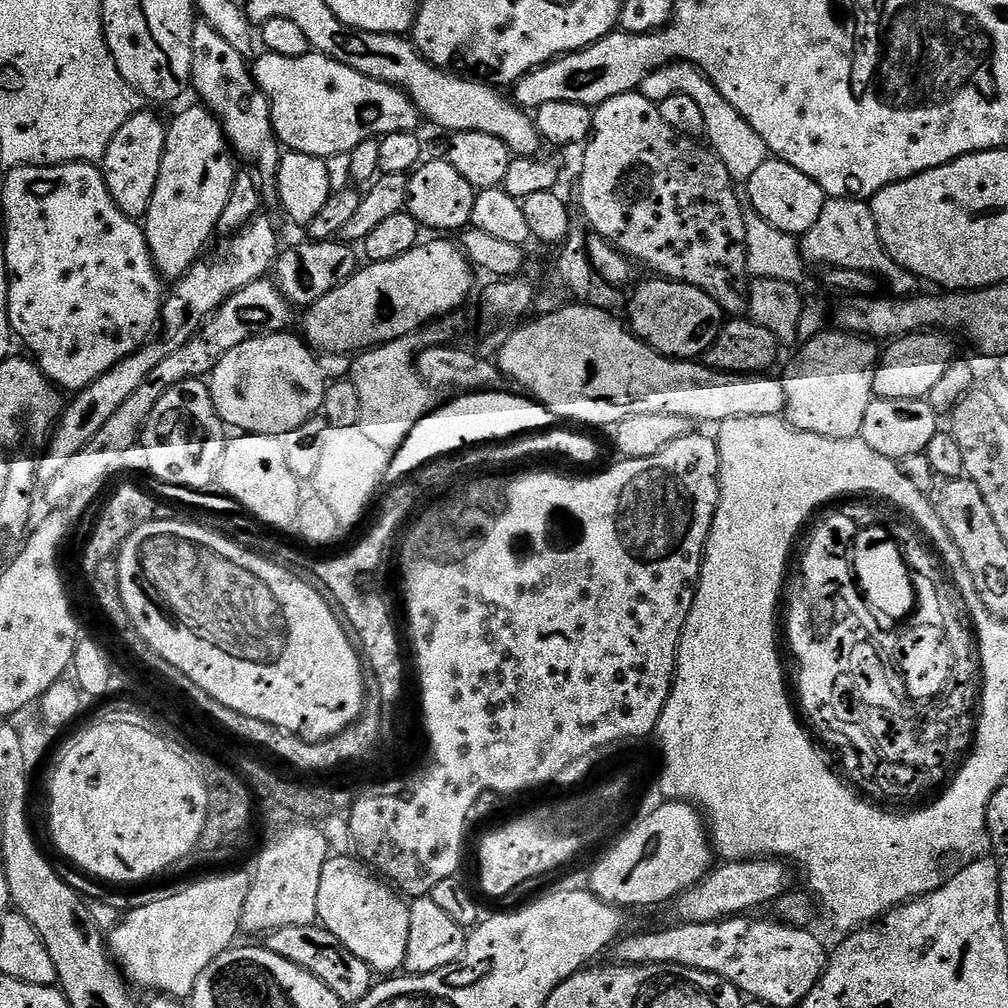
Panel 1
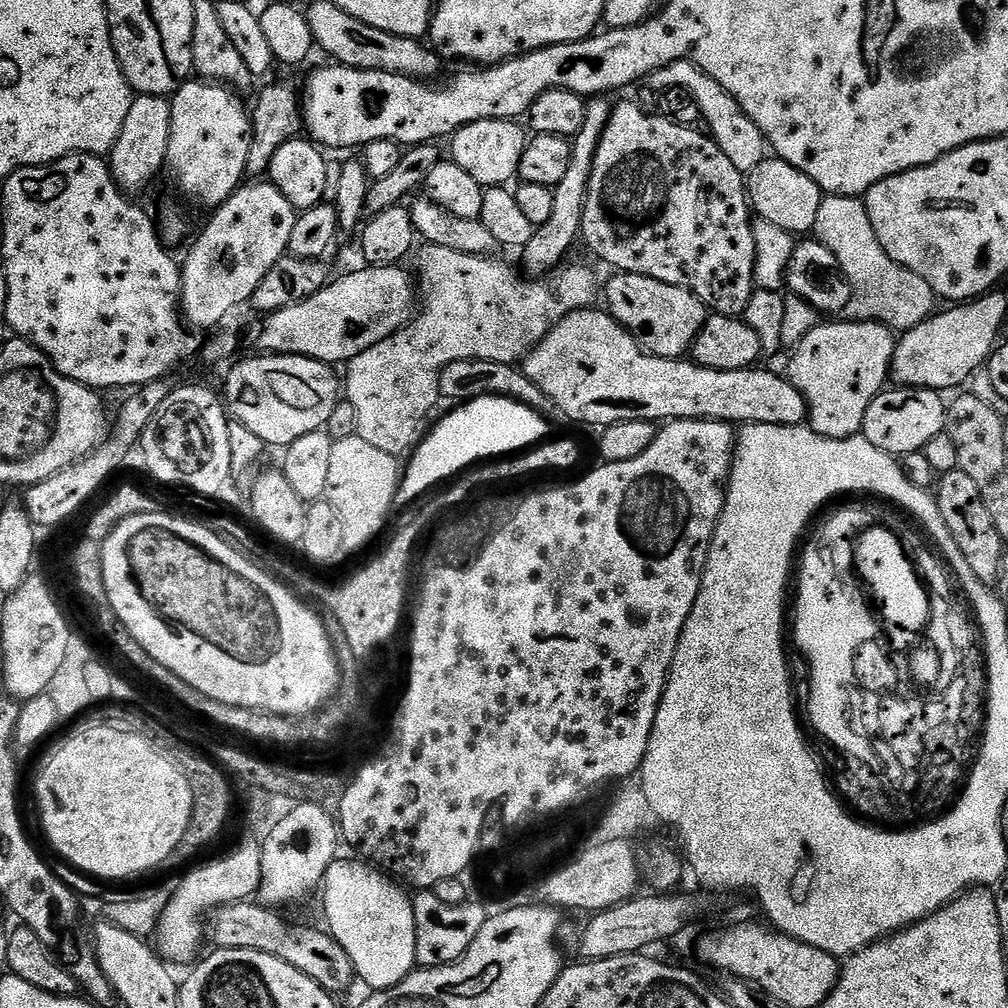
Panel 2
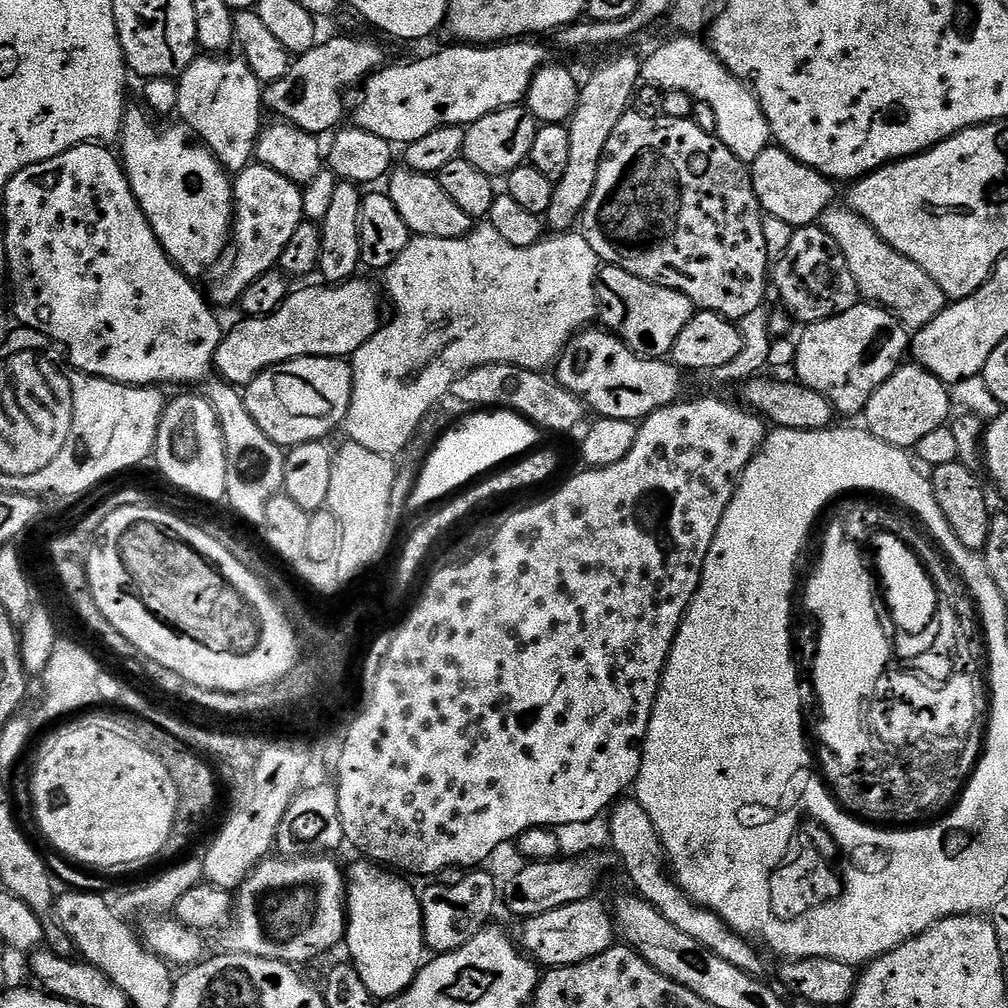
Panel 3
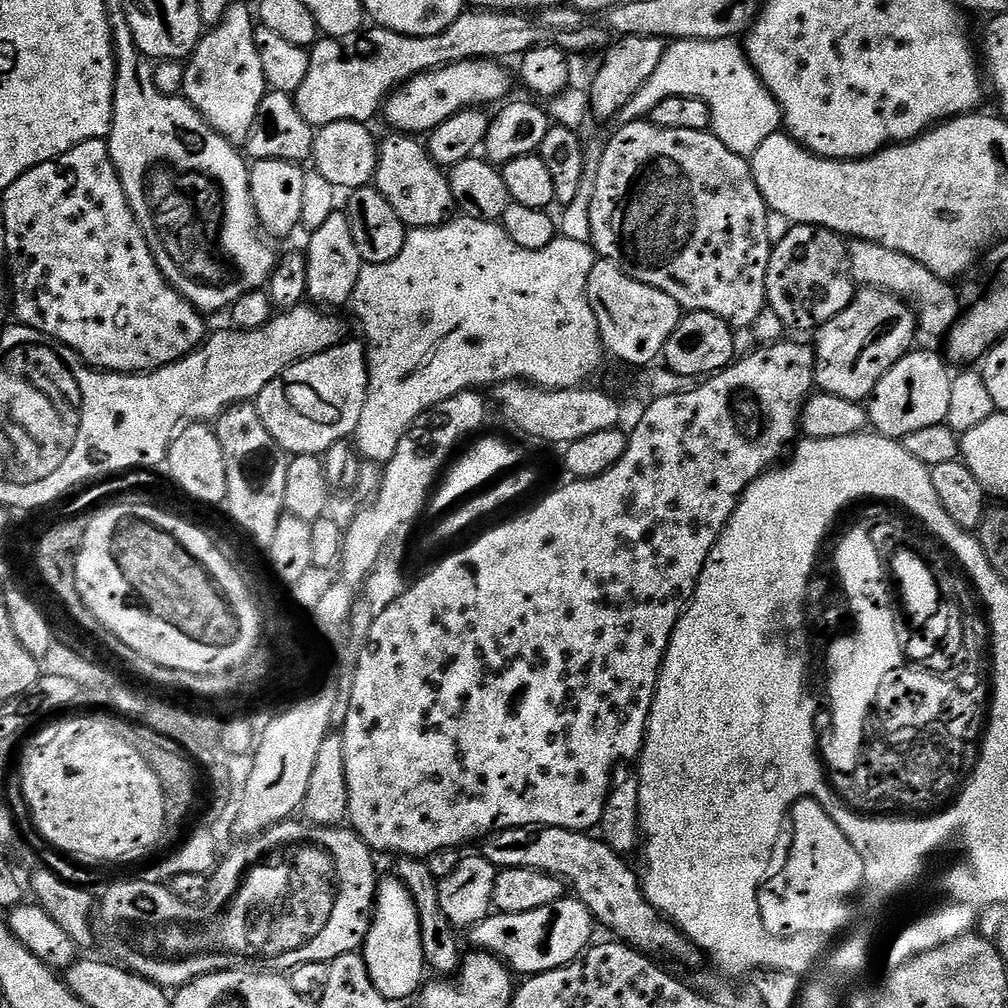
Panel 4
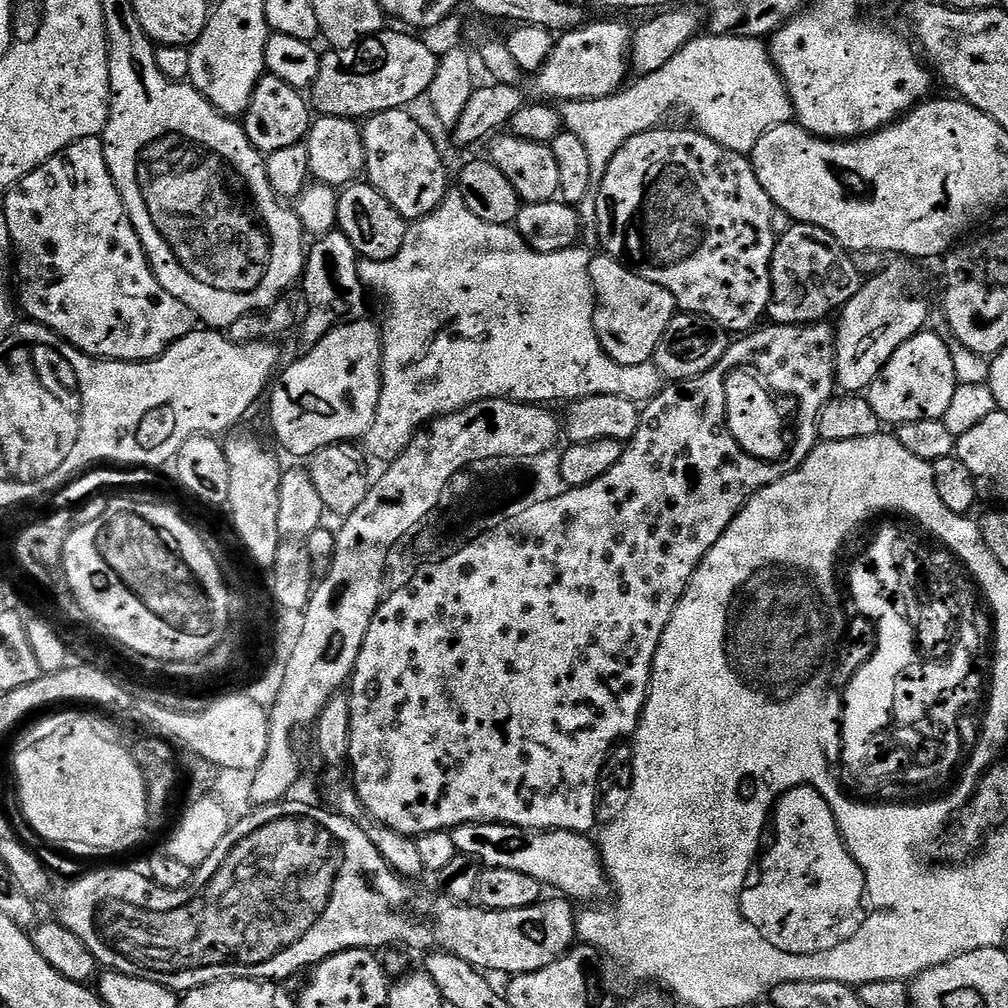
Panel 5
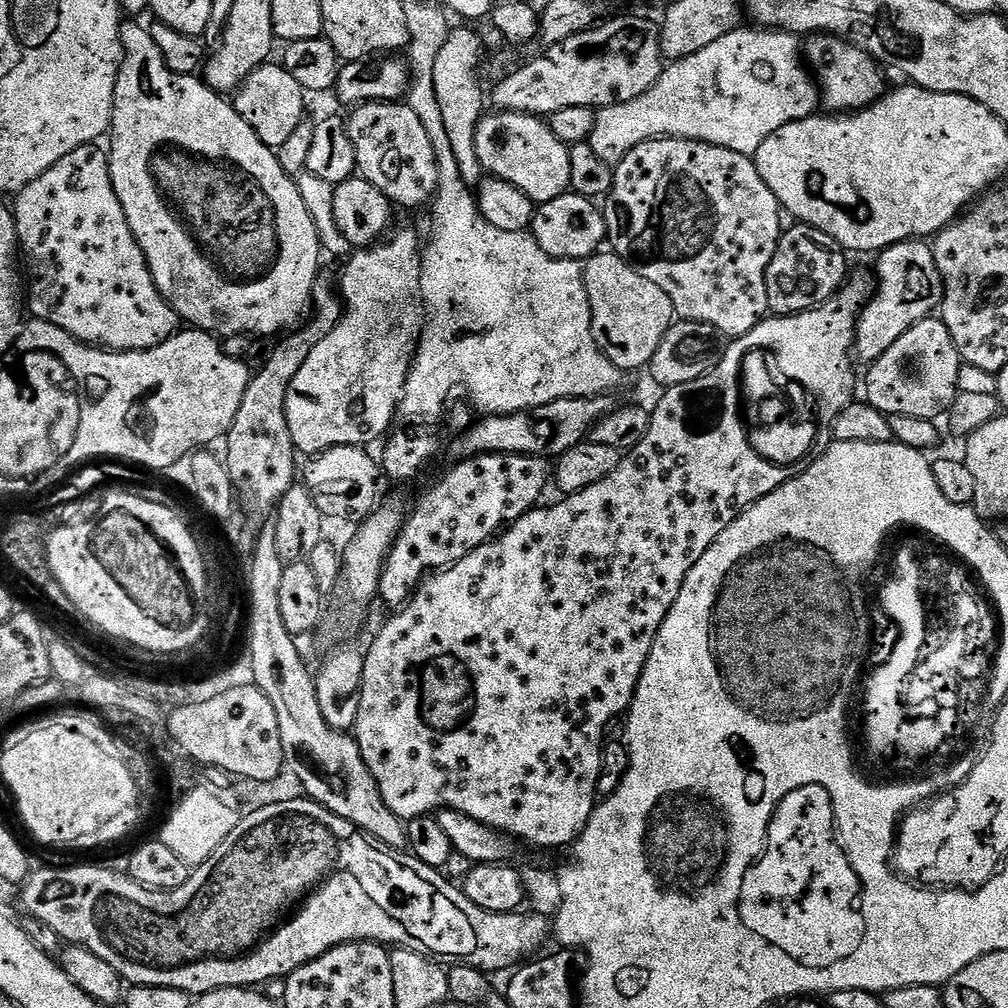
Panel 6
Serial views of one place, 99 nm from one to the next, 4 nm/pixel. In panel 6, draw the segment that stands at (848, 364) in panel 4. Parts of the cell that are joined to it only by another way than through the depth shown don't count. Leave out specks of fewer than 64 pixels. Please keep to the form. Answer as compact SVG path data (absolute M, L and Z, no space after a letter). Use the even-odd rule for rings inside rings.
M923 239L904 240L884 249L875 257L876 291L864 305L856 322L854 356L865 365L875 362L918 322L929 319L944 298L944 283L934 262L931 243Z

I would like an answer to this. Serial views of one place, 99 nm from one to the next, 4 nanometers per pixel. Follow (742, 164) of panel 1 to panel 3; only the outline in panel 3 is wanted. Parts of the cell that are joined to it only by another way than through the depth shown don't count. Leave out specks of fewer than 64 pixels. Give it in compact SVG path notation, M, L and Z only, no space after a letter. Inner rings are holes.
M680 34L669 42L665 48L657 50L653 56L641 63L641 81L650 83L662 92L684 92L690 94L693 101L708 104L712 116L716 119L714 135L743 164L752 165L773 143L772 131L766 122L766 114L762 114L762 106L756 101L756 95L744 81L726 70L724 63L712 53L701 39L688 34Z

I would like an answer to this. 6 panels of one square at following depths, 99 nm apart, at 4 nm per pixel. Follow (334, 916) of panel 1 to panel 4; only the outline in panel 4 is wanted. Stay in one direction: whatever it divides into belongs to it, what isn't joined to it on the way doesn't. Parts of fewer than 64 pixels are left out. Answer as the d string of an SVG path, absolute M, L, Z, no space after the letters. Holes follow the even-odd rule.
M384 877L377 883L373 901L373 915L369 921L368 933L362 945L371 982L383 997L390 1002L404 1000L421 989L425 981L424 951L416 903L399 877Z

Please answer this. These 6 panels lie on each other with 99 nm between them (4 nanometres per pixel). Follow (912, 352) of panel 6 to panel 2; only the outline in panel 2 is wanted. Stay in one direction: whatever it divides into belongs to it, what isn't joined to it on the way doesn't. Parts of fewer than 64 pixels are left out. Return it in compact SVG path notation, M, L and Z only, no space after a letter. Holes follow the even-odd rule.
M889 387L870 402L862 435L878 450L897 458L923 453L926 442L946 428L946 400L940 396L943 395L934 388Z

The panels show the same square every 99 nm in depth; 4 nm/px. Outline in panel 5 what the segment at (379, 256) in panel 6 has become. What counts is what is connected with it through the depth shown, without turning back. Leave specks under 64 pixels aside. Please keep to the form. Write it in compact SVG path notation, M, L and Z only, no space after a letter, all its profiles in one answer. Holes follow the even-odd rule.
M357 318L350 324L343 324L335 327L332 332L326 334L324 338L312 349L305 351L301 360L296 360L288 369L285 367L279 375L278 383L271 389L272 392L272 428L276 431L276 440L288 452L293 452L296 456L311 457L312 453L318 449L326 447L328 444L339 444L341 442L352 442L355 436L363 437L372 429L372 423L378 410L378 398L380 397L380 369L384 366L384 337L381 325L376 325L369 318Z

